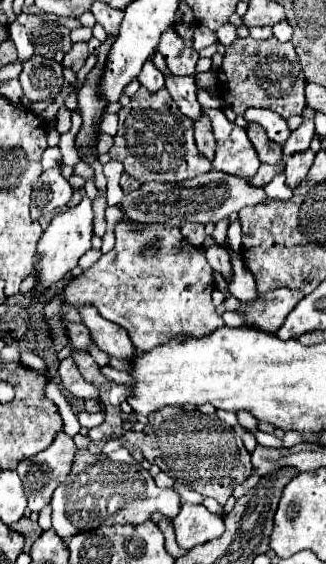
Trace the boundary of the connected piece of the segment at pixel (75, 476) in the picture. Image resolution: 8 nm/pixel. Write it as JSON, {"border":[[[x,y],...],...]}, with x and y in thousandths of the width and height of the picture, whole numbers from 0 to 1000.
{"border":[[[239,796],[215,842],[184,856],[160,878],[160,934],[209,956],[239,941],[294,938],[350,927],[442,927],[472,910],[528,920],[552,906],[552,878],[534,867],[491,867],[460,839],[423,824],[393,796],[344,800],[337,807],[282,807],[270,796]]]}

